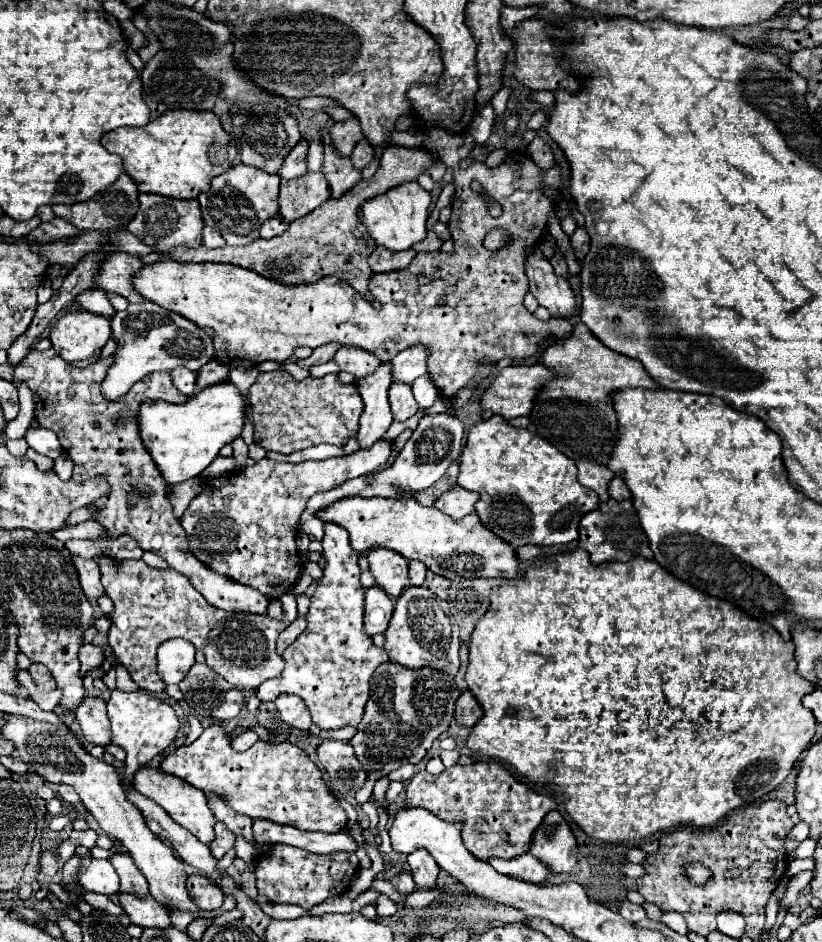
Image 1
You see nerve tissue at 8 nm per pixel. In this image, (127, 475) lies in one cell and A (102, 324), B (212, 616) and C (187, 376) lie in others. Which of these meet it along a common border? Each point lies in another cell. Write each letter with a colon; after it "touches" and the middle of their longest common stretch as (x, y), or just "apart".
A: touches (60, 355)
B: touches (208, 601)
C: touches (176, 386)

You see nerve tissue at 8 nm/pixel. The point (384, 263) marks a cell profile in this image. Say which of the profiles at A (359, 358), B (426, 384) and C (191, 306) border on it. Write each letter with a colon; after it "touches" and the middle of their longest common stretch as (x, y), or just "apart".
A: apart
B: apart
C: touches (410, 262)

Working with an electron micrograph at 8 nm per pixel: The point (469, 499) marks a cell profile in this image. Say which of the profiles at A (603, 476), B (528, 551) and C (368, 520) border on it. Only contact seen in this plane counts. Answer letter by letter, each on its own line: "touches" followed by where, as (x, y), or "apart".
A: apart
B: apart
C: touches (452, 516)

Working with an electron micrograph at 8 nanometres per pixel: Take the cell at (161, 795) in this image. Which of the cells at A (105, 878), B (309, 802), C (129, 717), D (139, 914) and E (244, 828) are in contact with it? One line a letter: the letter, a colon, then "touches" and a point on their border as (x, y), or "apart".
A: apart
B: touches (183, 779)
C: touches (133, 775)
D: apart
E: touches (210, 808)

